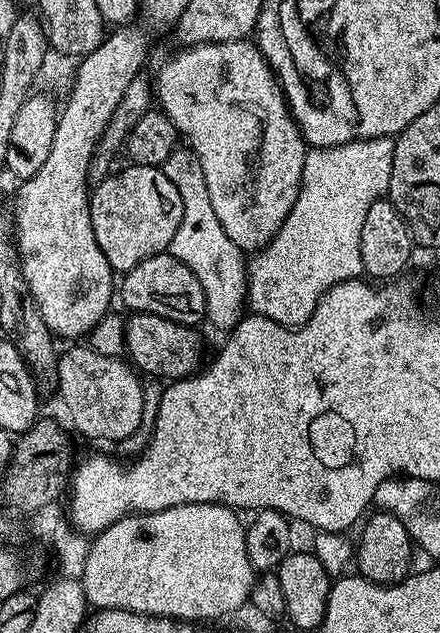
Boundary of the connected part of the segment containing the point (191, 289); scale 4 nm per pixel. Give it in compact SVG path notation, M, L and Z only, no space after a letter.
M169 253L153 255L132 270L125 272L120 279L120 299L127 307L127 312L152 313L156 317L164 317L168 321L198 325L206 319L204 290L196 279L196 274Z

